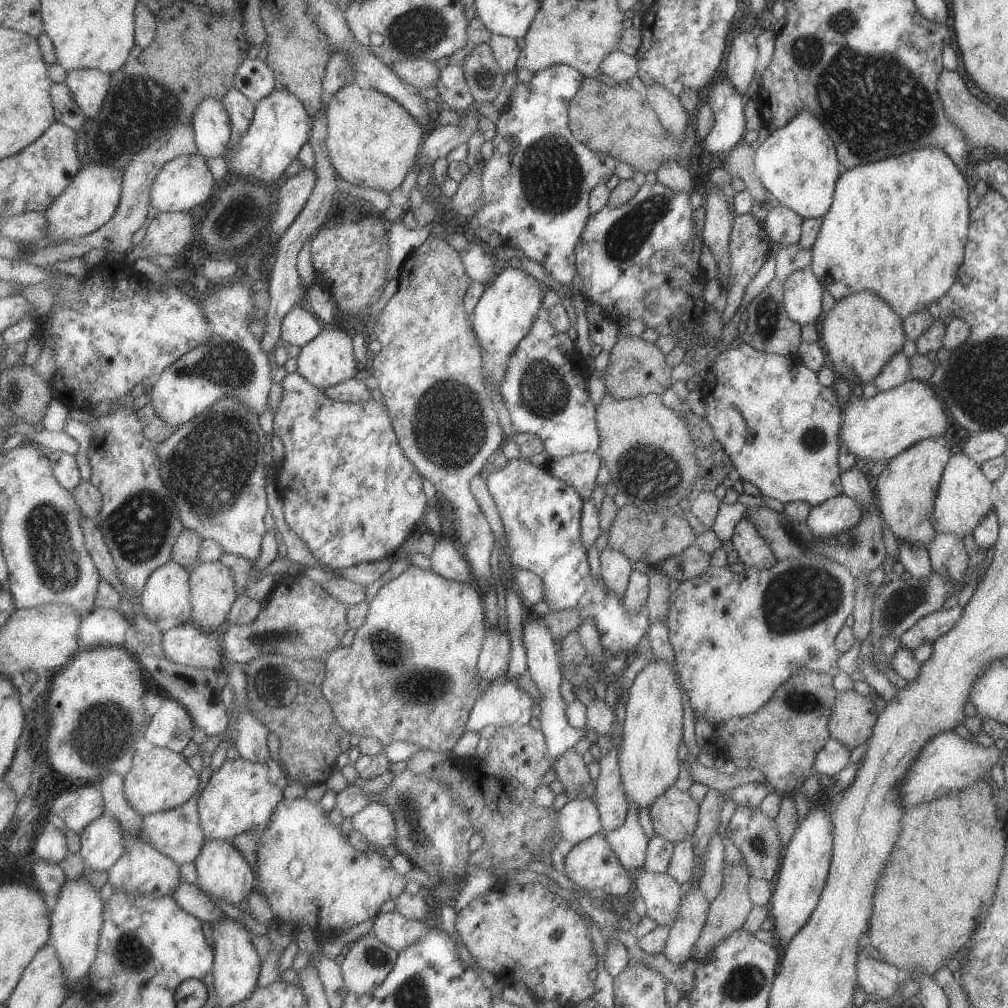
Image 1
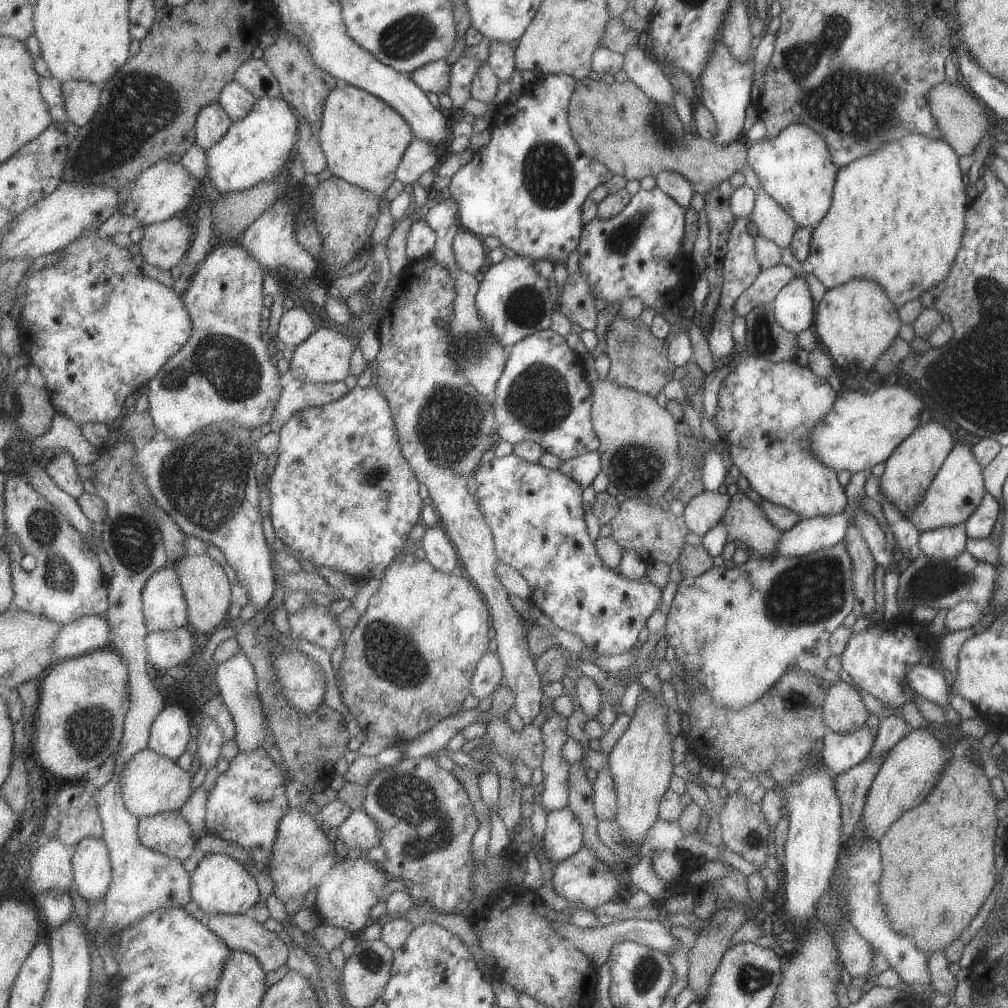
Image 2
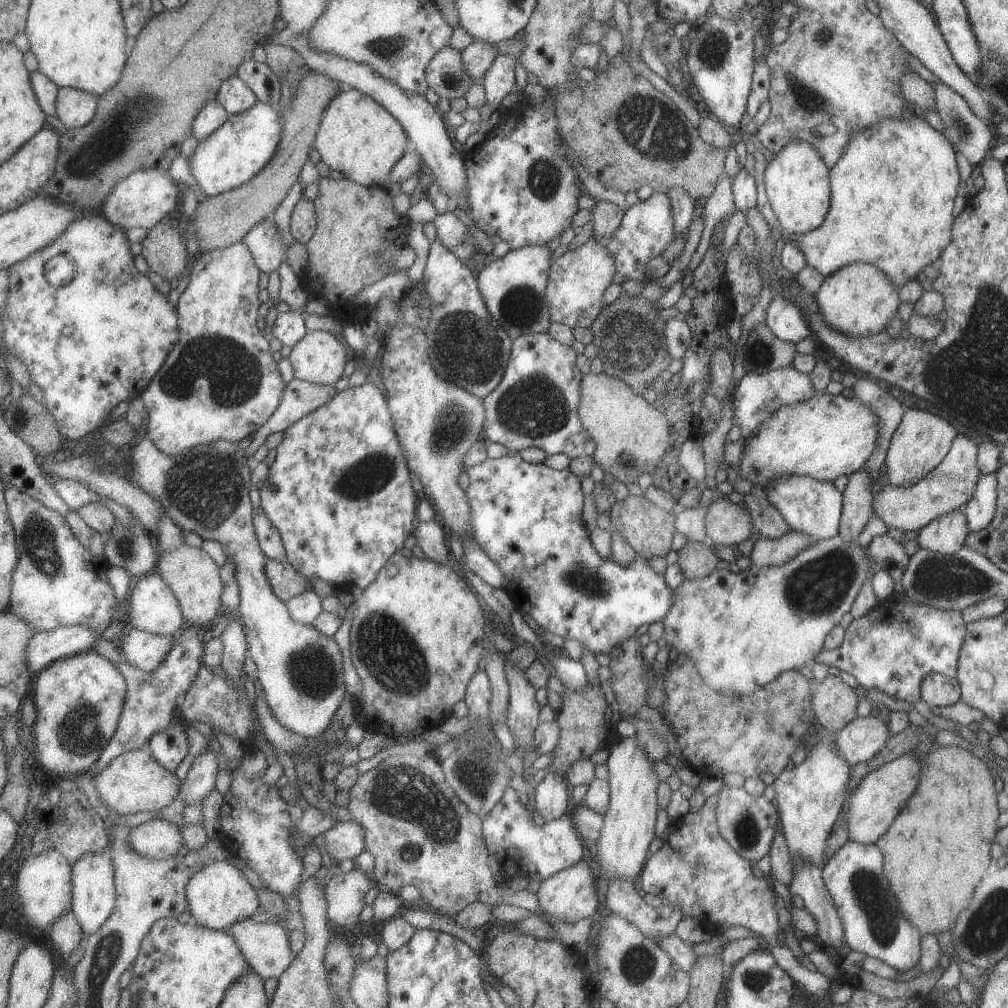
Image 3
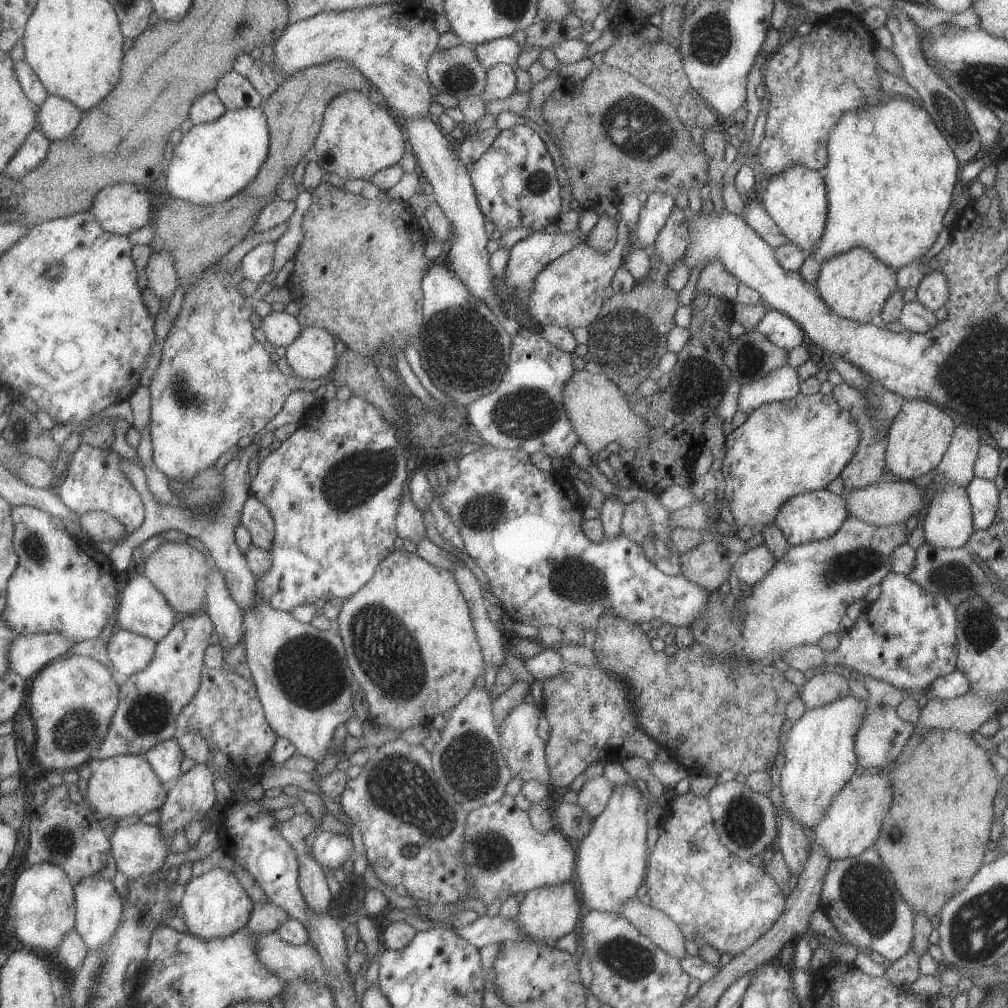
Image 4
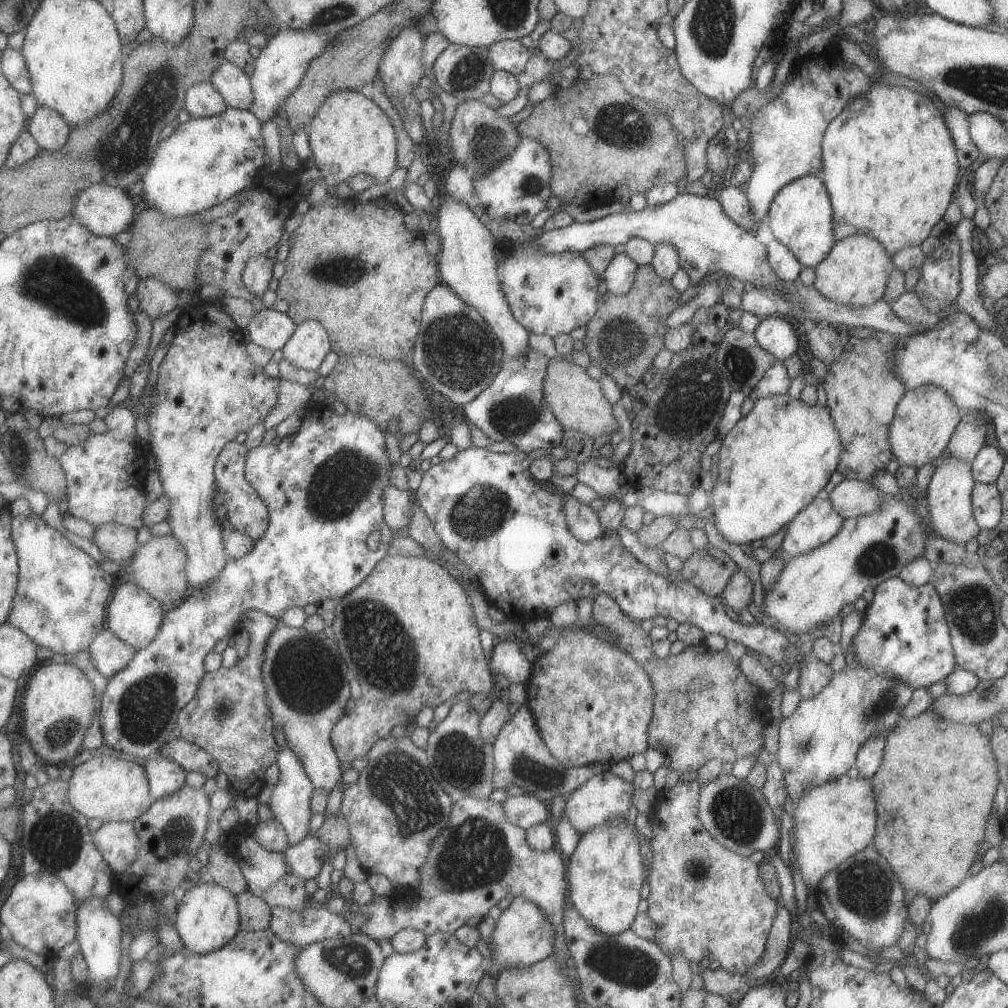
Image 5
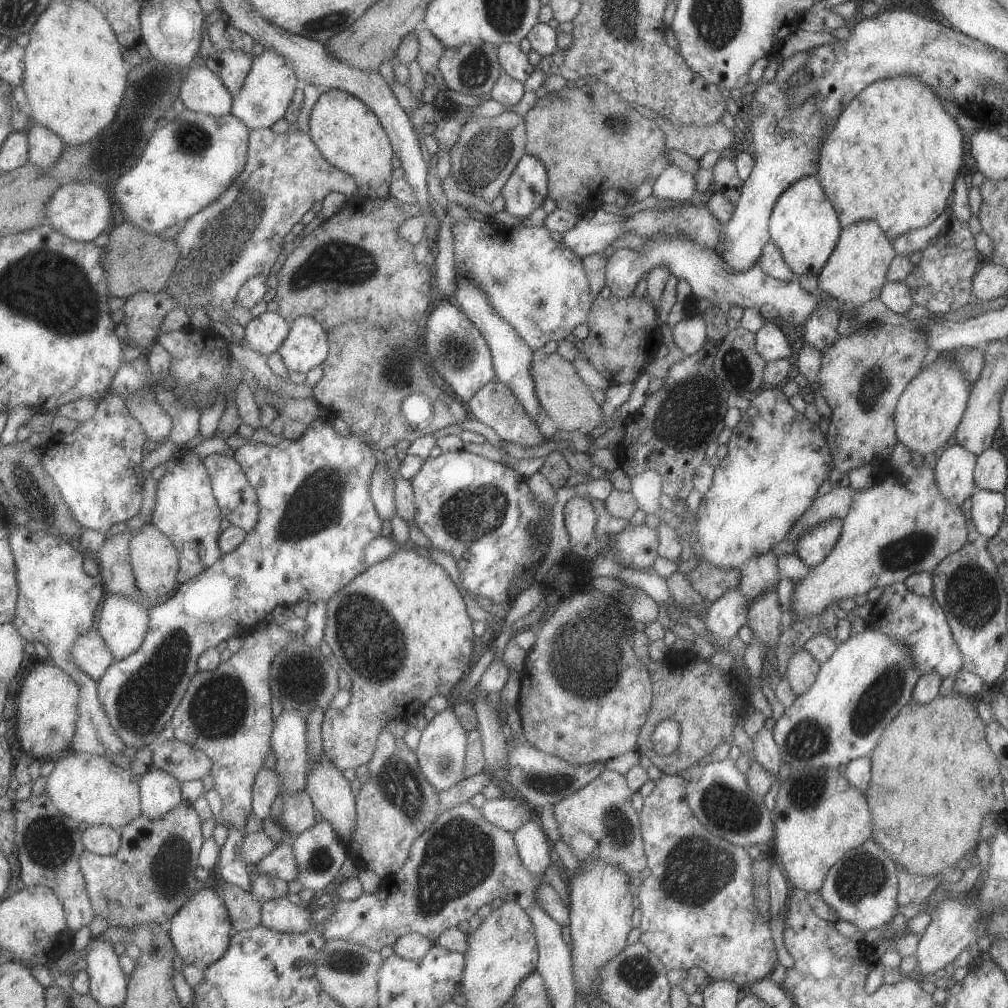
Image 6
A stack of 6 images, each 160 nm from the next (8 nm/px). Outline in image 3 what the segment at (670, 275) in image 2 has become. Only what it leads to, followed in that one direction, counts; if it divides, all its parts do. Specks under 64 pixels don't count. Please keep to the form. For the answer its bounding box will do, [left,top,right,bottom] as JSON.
[594,191,675,287]

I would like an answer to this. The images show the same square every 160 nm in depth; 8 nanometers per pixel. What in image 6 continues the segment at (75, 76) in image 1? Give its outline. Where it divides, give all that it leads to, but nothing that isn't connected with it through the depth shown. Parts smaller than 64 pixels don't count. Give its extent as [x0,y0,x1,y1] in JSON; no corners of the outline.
[28,123,66,171]

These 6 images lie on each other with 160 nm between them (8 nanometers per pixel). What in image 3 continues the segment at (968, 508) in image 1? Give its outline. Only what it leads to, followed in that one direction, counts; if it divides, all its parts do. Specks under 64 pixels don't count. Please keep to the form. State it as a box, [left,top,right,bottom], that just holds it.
[873,434,980,532]

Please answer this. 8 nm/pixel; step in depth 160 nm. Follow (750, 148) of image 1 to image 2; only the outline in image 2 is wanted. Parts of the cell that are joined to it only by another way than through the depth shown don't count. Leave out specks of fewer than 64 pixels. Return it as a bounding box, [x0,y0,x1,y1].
[568,76,747,195]

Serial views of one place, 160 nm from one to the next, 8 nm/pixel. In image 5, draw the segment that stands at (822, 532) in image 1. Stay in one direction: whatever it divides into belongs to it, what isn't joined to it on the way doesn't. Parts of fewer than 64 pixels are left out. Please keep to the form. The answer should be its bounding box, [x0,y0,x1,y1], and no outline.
[719,570,752,614]

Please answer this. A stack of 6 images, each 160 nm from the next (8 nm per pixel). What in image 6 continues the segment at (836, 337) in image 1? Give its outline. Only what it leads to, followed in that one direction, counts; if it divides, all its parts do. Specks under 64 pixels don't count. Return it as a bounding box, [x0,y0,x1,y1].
[817,221,895,306]

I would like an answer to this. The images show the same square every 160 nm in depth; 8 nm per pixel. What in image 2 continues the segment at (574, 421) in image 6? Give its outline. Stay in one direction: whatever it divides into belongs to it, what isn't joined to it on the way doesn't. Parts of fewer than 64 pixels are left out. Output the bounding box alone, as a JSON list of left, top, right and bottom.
[591,378,681,504]

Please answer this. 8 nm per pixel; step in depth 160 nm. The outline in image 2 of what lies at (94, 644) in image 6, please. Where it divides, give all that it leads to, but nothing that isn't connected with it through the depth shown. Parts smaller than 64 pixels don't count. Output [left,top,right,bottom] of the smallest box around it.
[146,625,195,670]

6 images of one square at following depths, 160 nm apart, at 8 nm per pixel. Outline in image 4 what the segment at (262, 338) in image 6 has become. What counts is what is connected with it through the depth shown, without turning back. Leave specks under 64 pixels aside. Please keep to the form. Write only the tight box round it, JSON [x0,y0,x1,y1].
[261,312,304,347]

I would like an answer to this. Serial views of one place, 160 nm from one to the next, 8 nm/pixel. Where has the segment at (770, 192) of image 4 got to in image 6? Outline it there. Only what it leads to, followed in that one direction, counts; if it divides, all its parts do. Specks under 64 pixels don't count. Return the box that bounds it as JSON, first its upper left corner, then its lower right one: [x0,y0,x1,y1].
[768,175,841,278]

